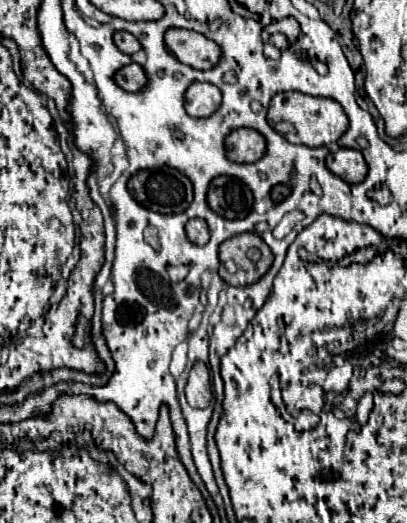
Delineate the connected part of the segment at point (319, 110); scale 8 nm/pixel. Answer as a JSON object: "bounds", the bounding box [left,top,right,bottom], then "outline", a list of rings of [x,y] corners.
{"bounds":[267,91,349,147],"outline":[[[285,91],[285,93],[277,93],[271,99],[271,105],[267,109],[267,119],[271,123],[277,121],[289,121],[295,125],[295,135],[299,137],[299,141],[303,145],[309,147],[321,147],[321,145],[335,145],[337,139],[347,131],[349,127],[349,119],[343,111],[343,107],[329,97],[311,97],[299,91]]]}

